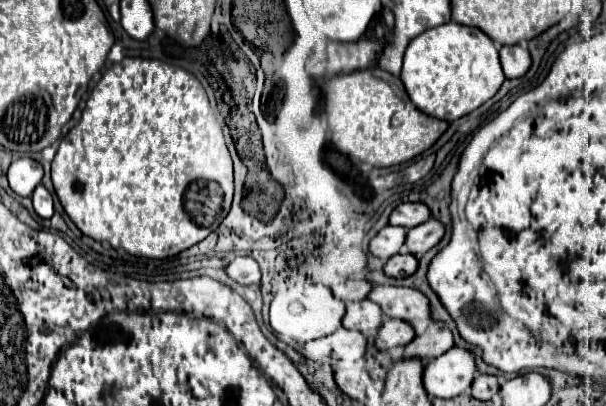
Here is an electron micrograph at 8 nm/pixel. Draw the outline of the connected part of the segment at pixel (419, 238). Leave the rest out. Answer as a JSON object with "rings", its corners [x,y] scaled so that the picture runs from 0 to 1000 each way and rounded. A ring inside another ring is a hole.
{"rings":[[[708,537],[705,547],[672,567],[668,611],[678,626],[685,626],[688,635],[695,635],[705,616],[711,616],[718,601],[724,601],[731,581],[734,581],[734,557],[724,542]]]}

